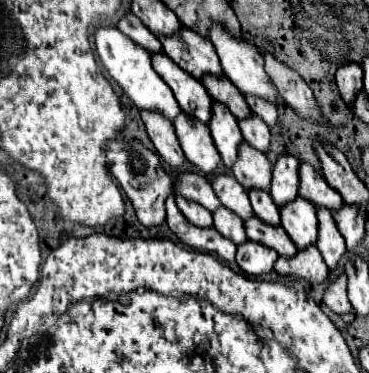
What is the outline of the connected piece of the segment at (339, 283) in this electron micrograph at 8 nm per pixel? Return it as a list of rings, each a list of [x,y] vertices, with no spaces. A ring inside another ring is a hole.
[[[341,272],[333,284],[325,288],[323,302],[335,312],[335,314],[347,314],[351,312],[351,302],[347,298],[347,276]]]

